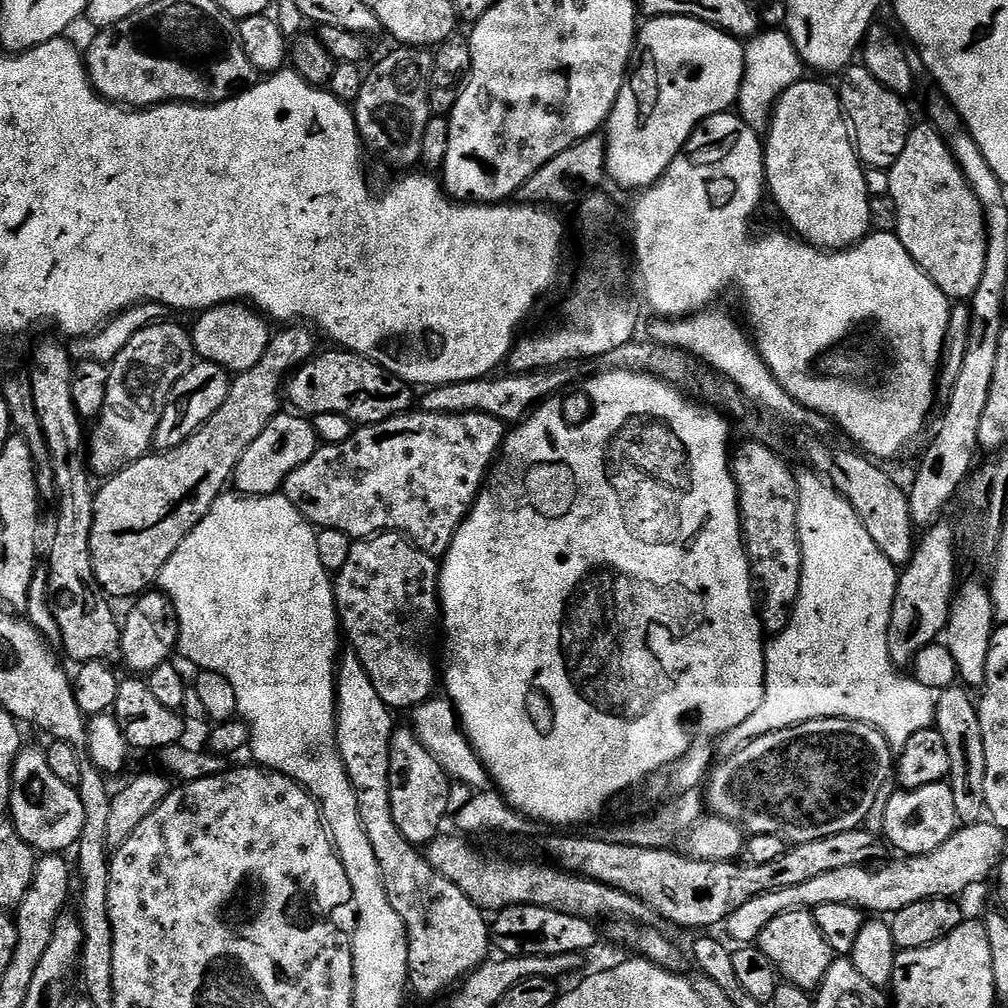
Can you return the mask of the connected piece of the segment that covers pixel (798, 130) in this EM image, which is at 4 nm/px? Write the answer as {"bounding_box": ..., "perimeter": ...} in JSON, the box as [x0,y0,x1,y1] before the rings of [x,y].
{"bounding_box":[763,78,873,250],"perimeter":[[[805,78],[799,80],[794,86],[790,86],[784,93],[776,100],[776,106],[772,109],[770,123],[766,129],[766,139],[763,141],[764,146],[764,178],[766,181],[767,191],[770,193],[770,200],[780,207],[782,215],[788,219],[787,227],[799,239],[825,250],[843,250],[852,247],[854,244],[859,244],[865,236],[873,231],[872,225],[872,204],[868,201],[868,180],[864,177],[866,173],[865,165],[860,163],[860,158],[856,154],[856,145],[850,139],[850,129],[848,121],[844,112],[840,109],[840,98],[835,87],[832,88],[828,84],[823,84],[820,80],[811,80]]]}

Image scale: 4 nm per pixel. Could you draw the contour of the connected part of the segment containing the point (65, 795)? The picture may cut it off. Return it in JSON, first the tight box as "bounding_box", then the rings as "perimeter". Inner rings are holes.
{"bounding_box":[10,747,86,854],"perimeter":[[[21,747],[20,753],[16,755],[14,770],[12,771],[12,803],[10,805],[10,819],[13,826],[18,830],[22,838],[31,848],[35,848],[40,854],[64,854],[75,849],[80,842],[82,826],[86,822],[86,814],[82,810],[82,798],[79,791],[73,785],[62,782],[57,778],[54,770],[50,770],[48,753],[43,747],[28,748]]]}

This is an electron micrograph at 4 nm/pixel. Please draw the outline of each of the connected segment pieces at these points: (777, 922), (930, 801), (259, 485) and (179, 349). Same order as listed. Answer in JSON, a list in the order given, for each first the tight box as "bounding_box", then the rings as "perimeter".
[{"bounding_box":[758,911,834,990],"perimeter":[[[811,911],[787,912],[778,914],[766,930],[762,930],[758,947],[774,962],[776,971],[789,984],[797,984],[799,988],[815,990],[820,987],[822,978],[826,978],[826,970],[830,970],[834,953],[830,942],[822,938],[822,930],[818,930],[818,922],[814,922]]]},{"bounding_box":[882,782,958,856],"perimeter":[[[947,782],[896,790],[896,793],[885,799],[884,832],[882,836],[889,845],[897,848],[897,853],[905,856],[921,856],[930,854],[942,846],[956,832],[958,821],[954,810],[954,794]]]},{"bounding_box":[234,411,317,496],"perimeter":[[[281,411],[280,415],[270,422],[270,426],[266,426],[266,430],[258,434],[258,439],[246,449],[246,454],[242,454],[234,477],[235,491],[241,496],[277,495],[284,487],[284,479],[294,474],[294,470],[302,466],[302,462],[310,462],[317,447],[315,423],[303,414]]]},{"bounding_box":[90,322,197,477],"perimeter":[[[159,322],[149,325],[141,332],[134,334],[130,342],[117,354],[110,364],[108,374],[108,402],[95,421],[96,429],[90,432],[90,468],[97,477],[115,476],[126,466],[138,462],[149,455],[156,439],[158,422],[162,422],[164,407],[168,401],[170,390],[192,368],[197,359],[195,348],[192,347],[192,337],[187,327],[180,324]]]}]

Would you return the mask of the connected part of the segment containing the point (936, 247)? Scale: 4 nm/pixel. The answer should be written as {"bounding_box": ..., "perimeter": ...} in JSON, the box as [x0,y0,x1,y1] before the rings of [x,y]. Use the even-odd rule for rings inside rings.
{"bounding_box":[887,123,988,301],"perimeter":[[[917,123],[906,138],[902,154],[887,169],[888,192],[892,195],[892,204],[896,207],[896,225],[894,231],[900,237],[902,246],[914,258],[917,266],[932,279],[949,301],[971,301],[978,282],[982,282],[982,266],[986,266],[986,242],[988,235],[984,229],[984,211],[962,170],[954,162],[948,149],[947,139],[931,123]]]}

